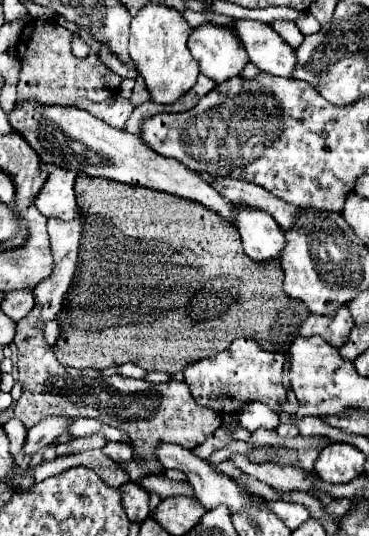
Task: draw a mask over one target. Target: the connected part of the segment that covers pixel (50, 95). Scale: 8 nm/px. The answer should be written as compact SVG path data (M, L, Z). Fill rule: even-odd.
M31 19L19 39L17 53L21 59L21 77L17 85L17 101L35 99L43 105L75 105L77 99L89 99L93 103L101 103L115 95L121 77L115 75L111 69L107 69L101 59L97 57L97 51L101 49L101 43L97 43L87 31L81 29L79 37L91 47L91 53L85 59L79 59L71 51L71 41L73 33L65 27L61 27L55 21L45 21L45 19Z

